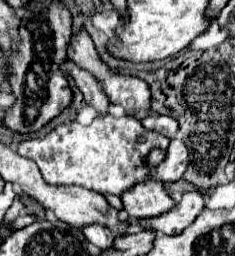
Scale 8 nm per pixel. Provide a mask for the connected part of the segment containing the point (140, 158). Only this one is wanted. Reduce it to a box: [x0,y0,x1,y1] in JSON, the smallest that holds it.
[18,114,168,194]

